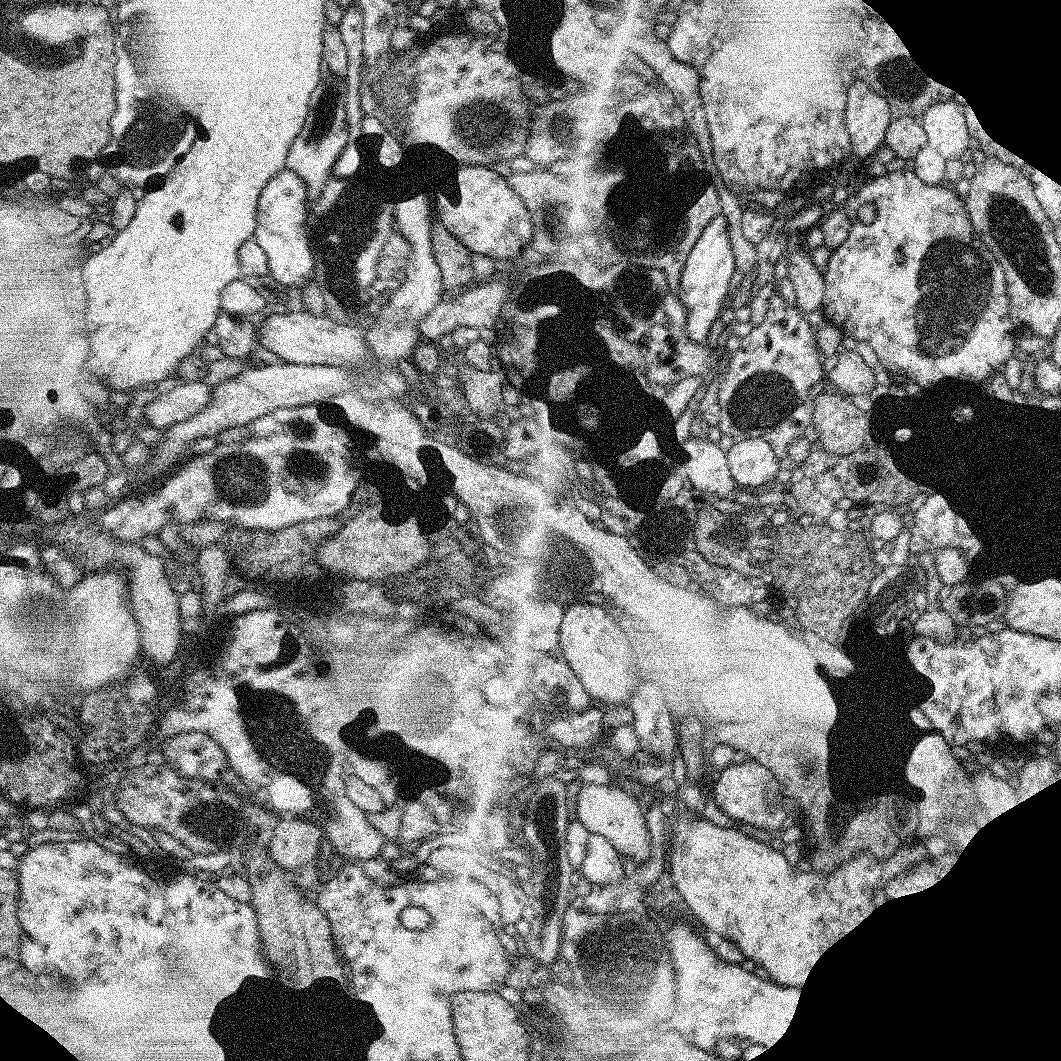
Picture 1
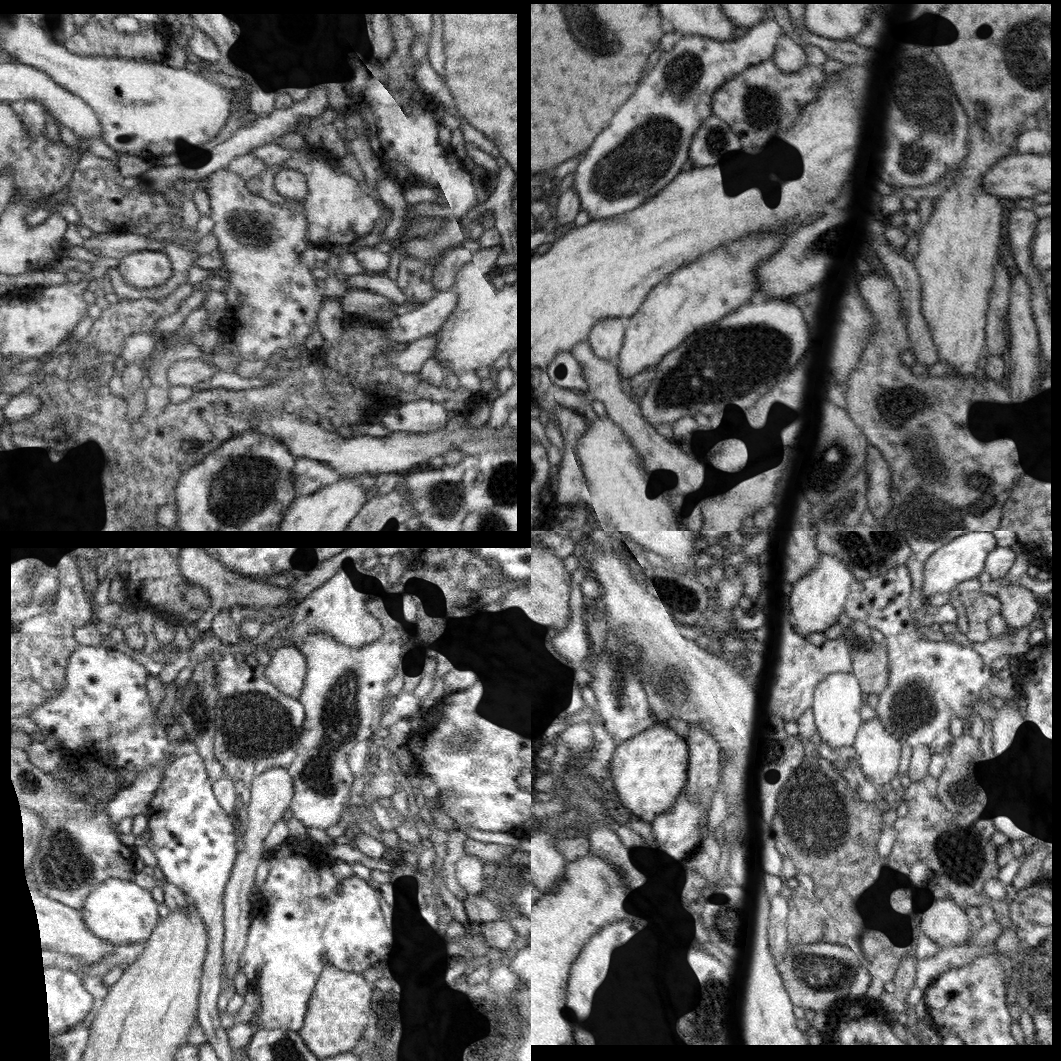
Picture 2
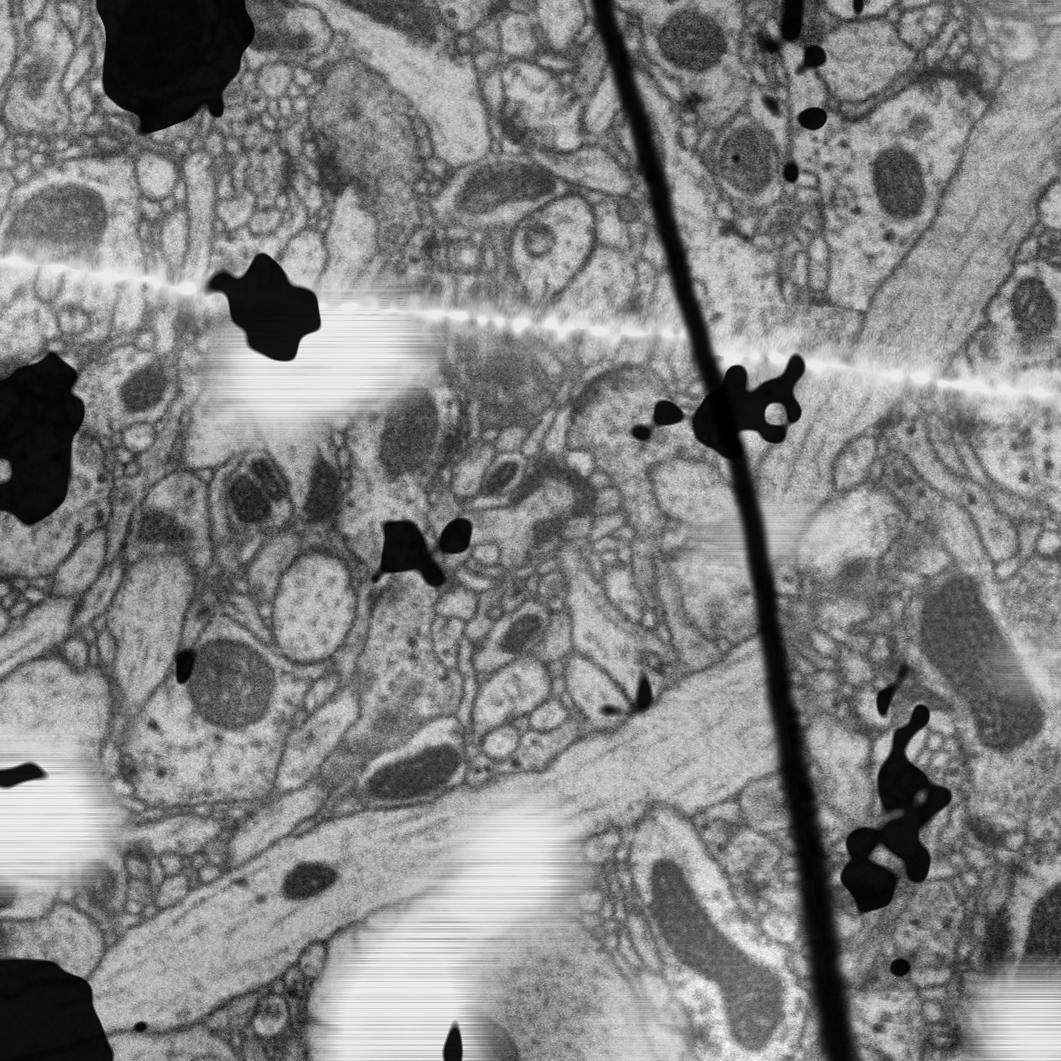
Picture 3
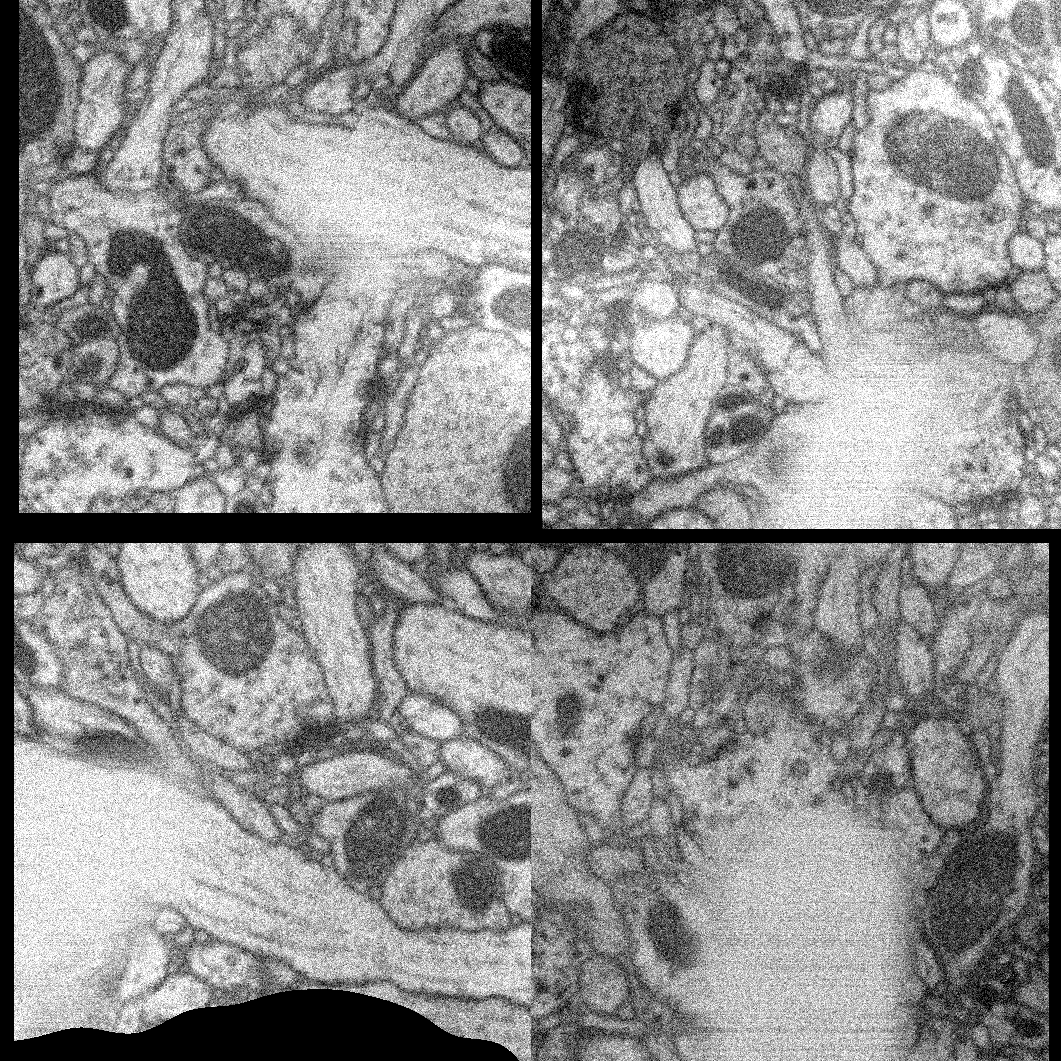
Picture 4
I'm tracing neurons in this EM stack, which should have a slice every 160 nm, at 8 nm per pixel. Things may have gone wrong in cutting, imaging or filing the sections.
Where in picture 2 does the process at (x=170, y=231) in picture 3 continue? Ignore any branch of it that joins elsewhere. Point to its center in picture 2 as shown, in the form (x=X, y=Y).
(x=1007, y=733)

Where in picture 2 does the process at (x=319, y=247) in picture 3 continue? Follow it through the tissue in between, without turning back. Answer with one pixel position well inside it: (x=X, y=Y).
(x=878, y=755)

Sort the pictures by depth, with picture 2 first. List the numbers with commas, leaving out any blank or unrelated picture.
2, 1, 4, 3

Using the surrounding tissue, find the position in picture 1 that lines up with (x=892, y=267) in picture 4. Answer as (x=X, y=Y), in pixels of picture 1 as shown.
(x=836, y=274)

